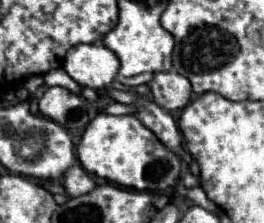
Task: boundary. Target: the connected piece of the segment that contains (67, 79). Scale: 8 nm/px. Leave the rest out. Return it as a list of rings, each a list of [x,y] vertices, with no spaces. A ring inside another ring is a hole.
[[[59,67],[49,71],[44,75],[44,83],[48,87],[62,86],[78,95],[81,93],[81,86],[77,84],[67,73],[63,71],[63,67]]]

